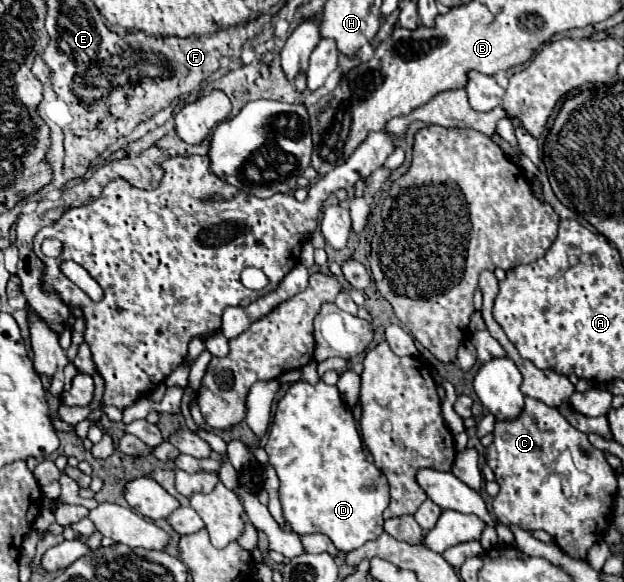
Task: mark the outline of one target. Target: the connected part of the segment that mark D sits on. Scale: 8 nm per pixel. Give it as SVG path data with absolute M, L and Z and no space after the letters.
M308 381L292 383L288 391L278 399L268 443L264 449L270 457L270 465L276 469L280 479L278 495L284 519L298 535L324 533L330 537L338 551L348 553L362 547L366 541L378 539L384 533L382 513L390 503L388 481L376 465L366 461L356 421L348 405L340 401L336 385L326 385L324 381L318 381L316 385Z

